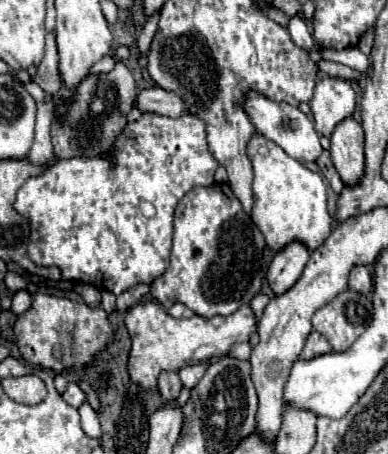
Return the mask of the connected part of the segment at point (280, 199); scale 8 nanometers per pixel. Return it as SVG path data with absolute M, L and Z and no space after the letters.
M260 135L250 139L248 157L254 167L252 221L262 231L266 245L274 253L294 241L300 241L308 251L320 247L332 231L332 217L328 213L326 185L322 177L286 155L286 151L274 141L268 141Z

